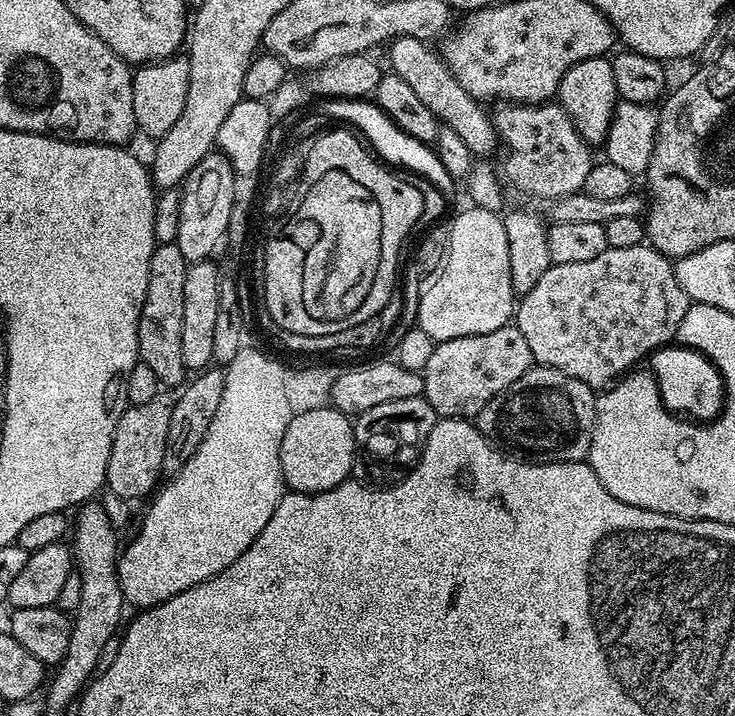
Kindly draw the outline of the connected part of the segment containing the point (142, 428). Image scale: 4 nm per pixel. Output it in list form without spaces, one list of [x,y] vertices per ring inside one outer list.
[[[157,398],[145,404],[125,407],[122,418],[118,418],[114,442],[110,446],[110,462],[106,466],[106,488],[120,500],[140,500],[148,495],[151,497],[161,483],[166,433],[170,430],[170,407],[162,401]]]

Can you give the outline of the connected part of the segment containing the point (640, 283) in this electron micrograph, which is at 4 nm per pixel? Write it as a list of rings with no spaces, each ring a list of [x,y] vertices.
[[[647,243],[629,246],[627,250],[609,247],[602,254],[598,254],[598,258],[589,258],[586,262],[552,263],[546,270],[546,274],[542,274],[542,278],[538,278],[538,283],[532,287],[530,294],[519,297],[514,308],[514,327],[522,330],[522,338],[526,338],[526,343],[530,346],[530,354],[537,365],[562,370],[562,374],[570,374],[570,378],[578,378],[578,382],[590,386],[593,390],[604,390],[617,378],[623,377],[629,370],[635,369],[639,365],[636,363],[640,359],[641,363],[656,349],[665,347],[676,340],[676,331],[678,326],[682,326],[682,318],[686,318],[689,303],[686,291],[682,290],[682,286],[679,285],[673,261],[662,255],[657,248],[651,247]]]

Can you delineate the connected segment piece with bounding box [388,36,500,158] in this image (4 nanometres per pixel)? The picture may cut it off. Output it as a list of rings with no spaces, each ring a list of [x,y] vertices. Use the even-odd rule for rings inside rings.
[[[399,36],[389,43],[388,48],[391,73],[409,83],[414,94],[429,107],[437,120],[454,130],[458,138],[469,146],[475,157],[488,158],[495,149],[496,151],[499,149],[499,136],[489,113],[487,110],[485,112],[481,101],[462,89],[461,83],[454,78],[443,57],[431,45],[413,36]]]

